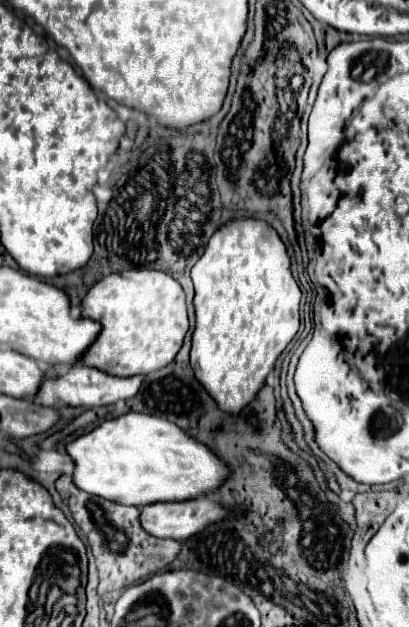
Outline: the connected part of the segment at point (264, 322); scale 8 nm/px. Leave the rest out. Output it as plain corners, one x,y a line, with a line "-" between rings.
231,221
223,225
207,243
205,253
191,271
195,285
195,331
191,343
191,367
195,379
211,393
217,407
225,413
239,415
273,371
277,357
293,341
299,331
299,303
301,289
291,275
291,261
279,235
263,221

